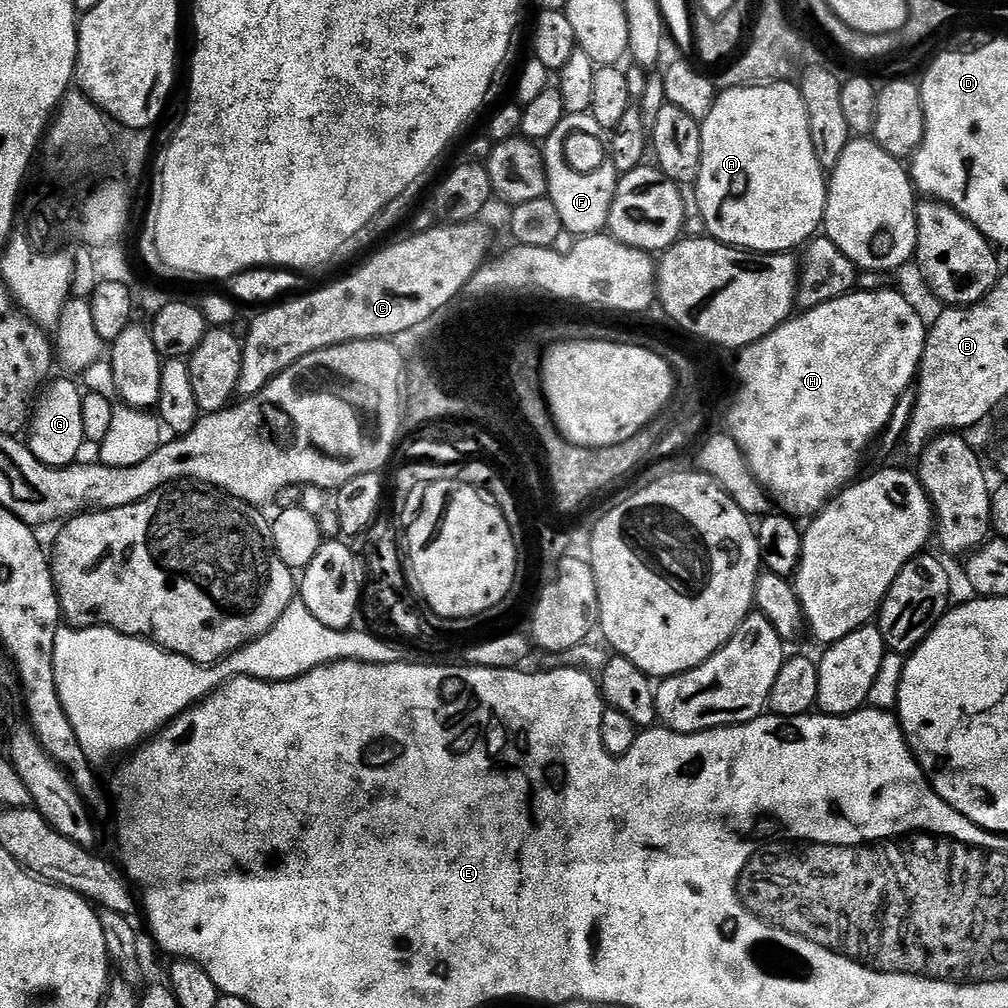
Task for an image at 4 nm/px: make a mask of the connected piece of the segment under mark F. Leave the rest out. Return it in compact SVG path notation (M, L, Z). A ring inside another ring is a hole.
M591 114L565 115L558 130L554 130L554 134L543 141L542 155L548 174L547 198L552 200L558 210L563 231L568 234L573 232L576 238L603 233L608 228L608 215L612 213L618 183L609 129L598 126ZM580 151L584 151L596 165L572 164L576 160L576 152Z

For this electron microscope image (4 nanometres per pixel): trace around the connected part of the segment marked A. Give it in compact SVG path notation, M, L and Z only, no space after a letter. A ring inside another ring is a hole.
M795 83L759 84L749 88L725 88L719 93L706 118L700 126L702 134L702 162L700 173L694 185L698 215L705 219L708 236L732 248L742 248L750 252L792 252L796 247L807 245L821 231L828 197L828 182L826 169L819 164L818 154L815 153L811 141L810 118L806 110L806 102L802 98L799 87Z

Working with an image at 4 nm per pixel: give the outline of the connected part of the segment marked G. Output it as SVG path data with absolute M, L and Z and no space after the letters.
M62 376L56 381L49 381L41 391L33 417L28 428L28 445L31 452L44 465L51 468L64 468L79 459L79 452L85 445L84 431L82 430L83 391L73 379Z

